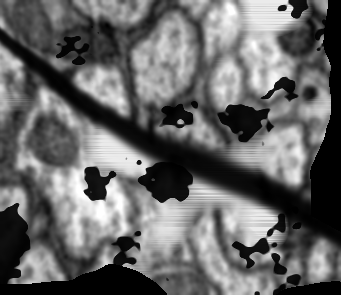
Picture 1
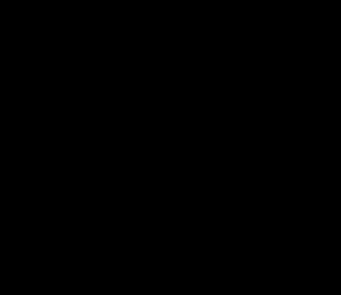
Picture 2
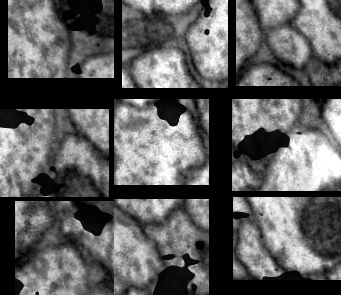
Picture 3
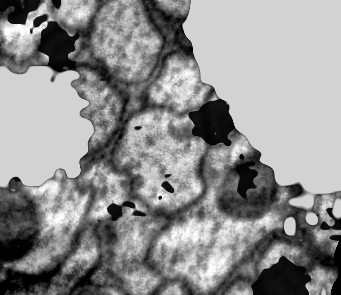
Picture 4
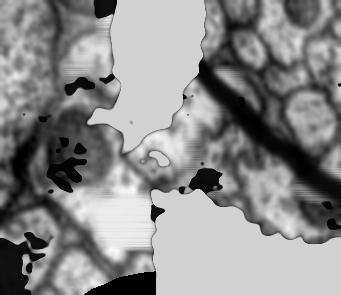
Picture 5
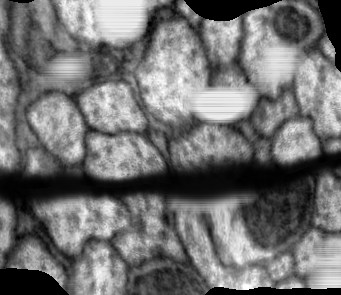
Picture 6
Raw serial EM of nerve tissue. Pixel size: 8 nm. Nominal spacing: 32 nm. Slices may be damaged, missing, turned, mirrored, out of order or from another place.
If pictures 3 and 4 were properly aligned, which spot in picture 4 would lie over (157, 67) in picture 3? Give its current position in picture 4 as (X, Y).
(190, 75)

